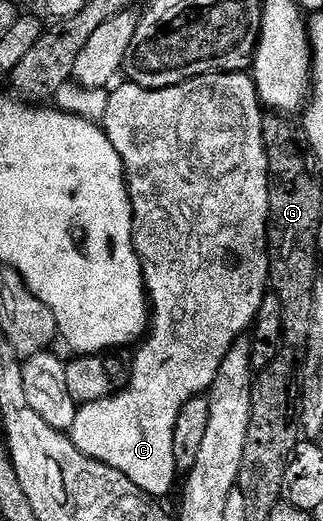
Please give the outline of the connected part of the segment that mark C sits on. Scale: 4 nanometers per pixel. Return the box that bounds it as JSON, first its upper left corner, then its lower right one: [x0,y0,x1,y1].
[70,72,270,498]

